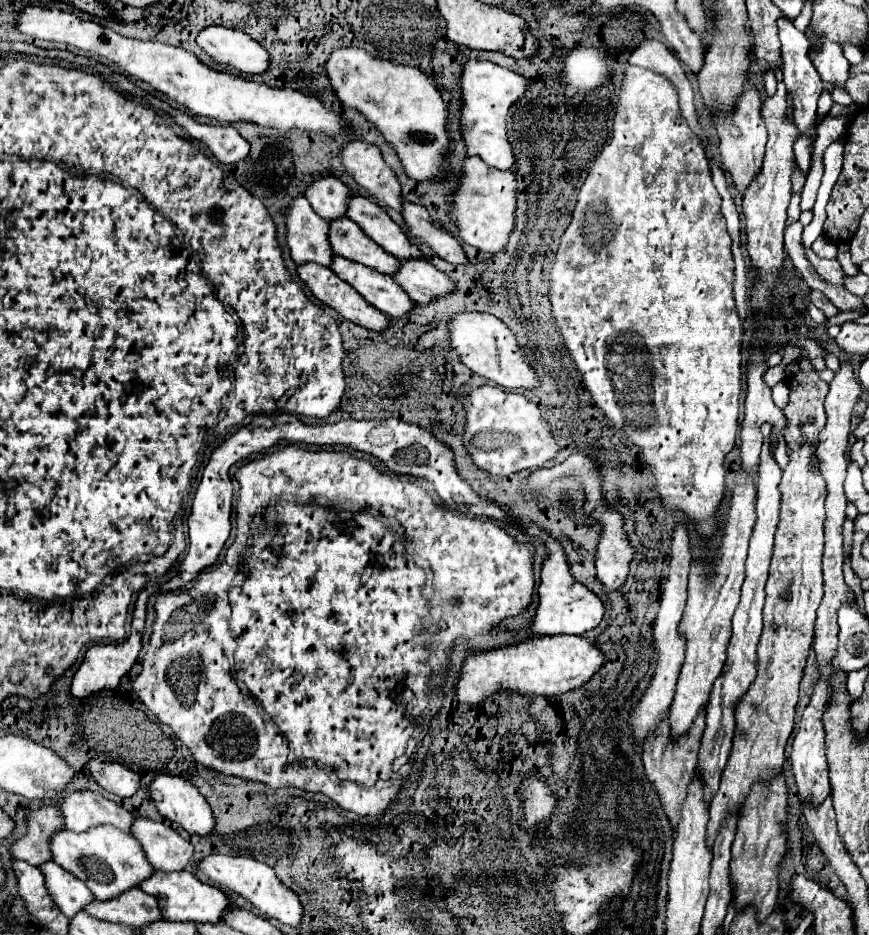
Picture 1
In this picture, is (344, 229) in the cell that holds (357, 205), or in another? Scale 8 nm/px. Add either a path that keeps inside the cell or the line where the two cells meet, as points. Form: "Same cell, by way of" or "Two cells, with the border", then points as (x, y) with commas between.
Two cells, with the border (346, 215), (386, 252), (399, 259)

